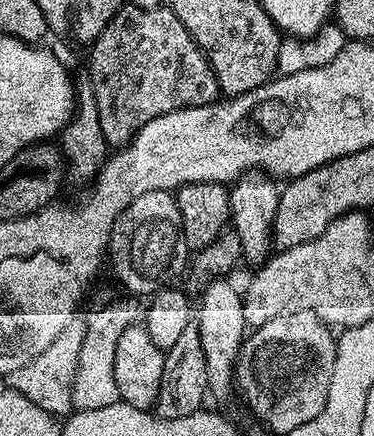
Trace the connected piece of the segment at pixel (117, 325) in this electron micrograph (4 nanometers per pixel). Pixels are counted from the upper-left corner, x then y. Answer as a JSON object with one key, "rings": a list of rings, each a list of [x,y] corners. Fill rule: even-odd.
{"rings":[[[129,301],[107,305],[86,316],[85,339],[72,385],[71,403],[76,410],[103,409],[104,406],[120,402],[115,384],[115,346],[118,345],[119,337],[129,327],[136,326],[140,319],[140,306]]]}

